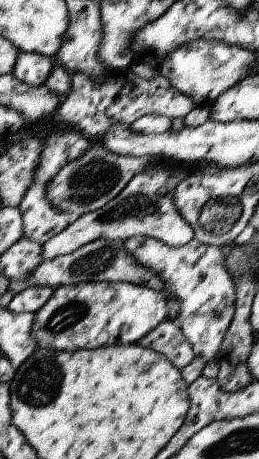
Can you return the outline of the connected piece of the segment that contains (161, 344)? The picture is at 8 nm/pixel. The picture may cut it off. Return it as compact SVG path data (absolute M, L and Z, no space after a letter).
M172 320L159 323L135 343L165 355L180 371L190 365L196 357L192 345L184 337L177 323Z

